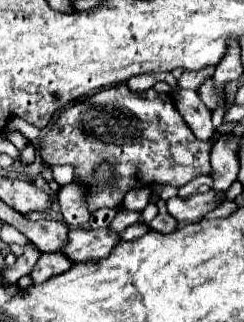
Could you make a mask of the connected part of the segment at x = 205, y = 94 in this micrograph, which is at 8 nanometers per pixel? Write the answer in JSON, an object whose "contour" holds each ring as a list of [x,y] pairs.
{"contour":[[[206,80],[198,92],[200,92],[200,98],[202,98],[202,102],[204,102],[204,104],[206,104],[210,110],[214,110],[214,108],[218,106],[218,96],[214,94],[212,80]]]}

